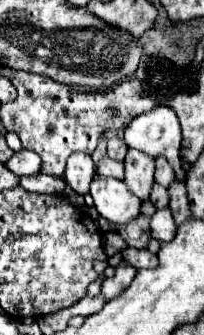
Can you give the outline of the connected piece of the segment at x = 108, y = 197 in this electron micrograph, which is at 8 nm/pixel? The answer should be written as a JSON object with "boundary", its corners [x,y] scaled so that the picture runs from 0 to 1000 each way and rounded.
{"boundary":[[[466,525],[446,543],[446,585],[475,633],[554,669],[623,669],[672,651],[691,627],[691,597],[574,531]]]}

